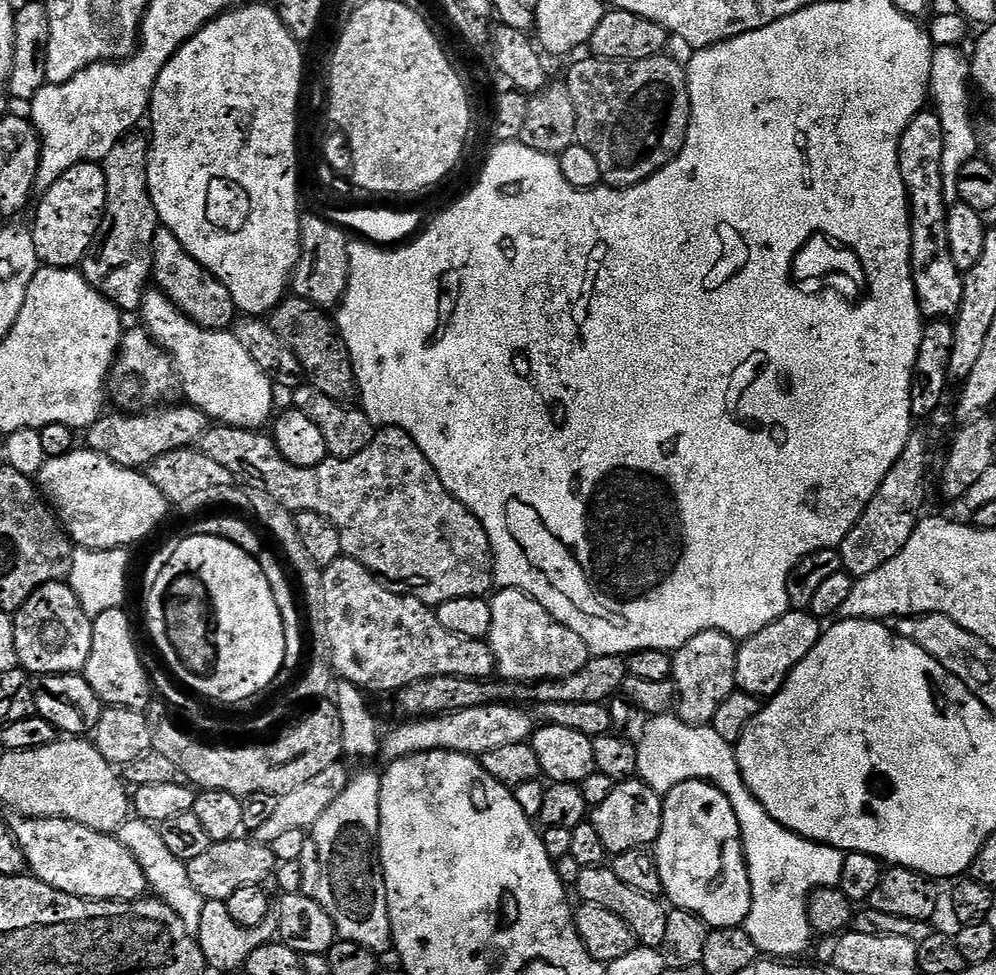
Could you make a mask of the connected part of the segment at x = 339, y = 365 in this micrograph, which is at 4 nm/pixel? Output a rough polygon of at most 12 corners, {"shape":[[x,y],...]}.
{"shape":[[285,298],[274,334],[311,387],[340,403],[358,394],[348,348],[323,311]]}

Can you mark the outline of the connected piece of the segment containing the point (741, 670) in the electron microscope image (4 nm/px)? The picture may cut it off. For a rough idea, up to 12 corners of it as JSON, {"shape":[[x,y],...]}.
{"shape":[[789,610],[736,649],[736,687],[771,698],[822,624]]}

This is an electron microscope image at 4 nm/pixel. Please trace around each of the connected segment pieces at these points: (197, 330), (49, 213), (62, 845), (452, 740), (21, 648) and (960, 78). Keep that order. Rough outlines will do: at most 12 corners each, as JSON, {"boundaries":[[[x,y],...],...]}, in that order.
{"boundaries":[[[163,292],[140,304],[191,407],[229,428],[273,419],[274,383],[236,337]],[[74,166],[39,199],[41,265],[75,269],[104,220],[103,167]],[[38,816],[15,825],[31,875],[87,900],[138,900],[115,835]],[[512,702],[414,718],[382,740],[391,762],[415,752],[488,751],[531,741]],[[68,582],[38,586],[12,616],[17,663],[77,675],[92,621]],[[932,53],[929,97],[943,131],[941,170],[955,181],[977,157],[970,122],[971,59]]]}

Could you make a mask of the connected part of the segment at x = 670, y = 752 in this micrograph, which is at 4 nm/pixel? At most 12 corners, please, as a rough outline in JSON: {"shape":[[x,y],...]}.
{"shape":[[652,718],[639,779],[720,789],[740,818],[757,953],[800,958],[845,853],[783,828],[711,726]]}

